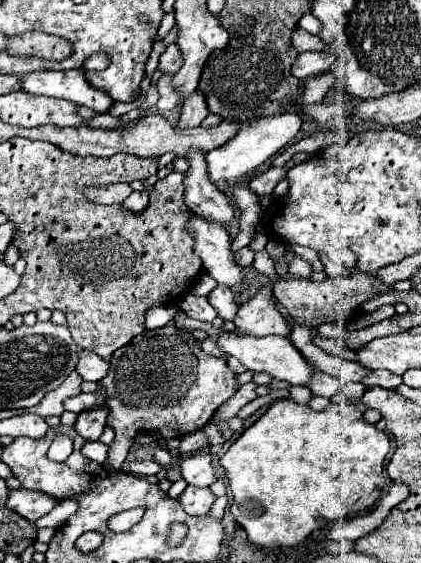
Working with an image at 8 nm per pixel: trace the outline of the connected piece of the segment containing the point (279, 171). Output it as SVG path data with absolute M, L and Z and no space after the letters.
M268 168L264 174L256 176L252 182L250 182L250 190L256 192L258 196L262 194L272 194L272 190L276 188L276 184L280 180L286 178L286 168Z

